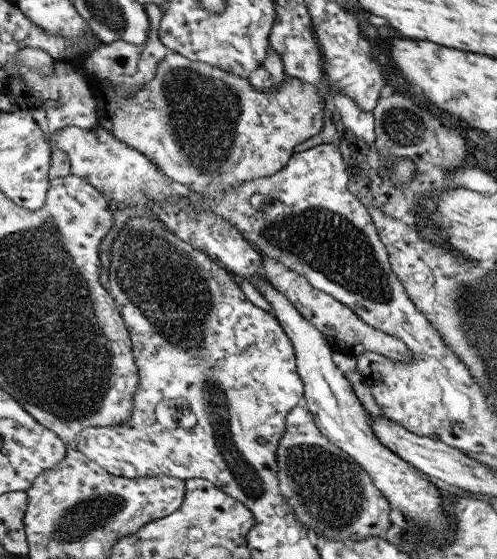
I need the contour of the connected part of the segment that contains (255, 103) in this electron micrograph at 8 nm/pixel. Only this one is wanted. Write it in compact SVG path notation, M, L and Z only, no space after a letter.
M180 53L167 54L159 63L155 75L150 82L144 83L140 90L134 91L128 100L124 100L120 94L116 92L111 85L107 85L105 81L100 78L93 77L92 88L96 90L97 102L100 107L97 108L98 120L97 126L107 131L112 131L112 134L119 140L123 141L125 145L131 145L135 149L139 149L141 153L147 154L156 165L160 166L165 174L172 178L172 181L182 187L192 189L197 193L204 193L205 197L222 199L224 193L228 189L240 187L246 181L257 179L258 177L269 177L279 172L281 168L296 153L297 147L302 145L305 140L310 137L317 136L324 129L326 102L323 100L321 94L317 92L317 87L309 82L301 81L296 77L284 74L284 82L272 87L267 93L264 90L257 90L252 82L247 77L239 77L236 73L229 73L228 70L221 69L220 66L209 65L204 61L197 61L196 59L185 57Z

